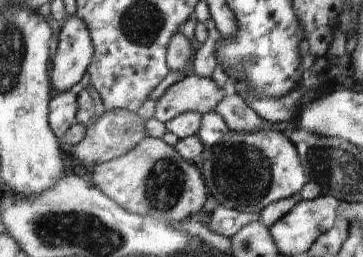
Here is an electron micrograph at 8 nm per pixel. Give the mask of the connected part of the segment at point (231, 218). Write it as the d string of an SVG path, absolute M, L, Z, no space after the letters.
M222 205L216 206L211 213L208 228L213 233L230 238L252 221L260 221L260 213L240 212Z

